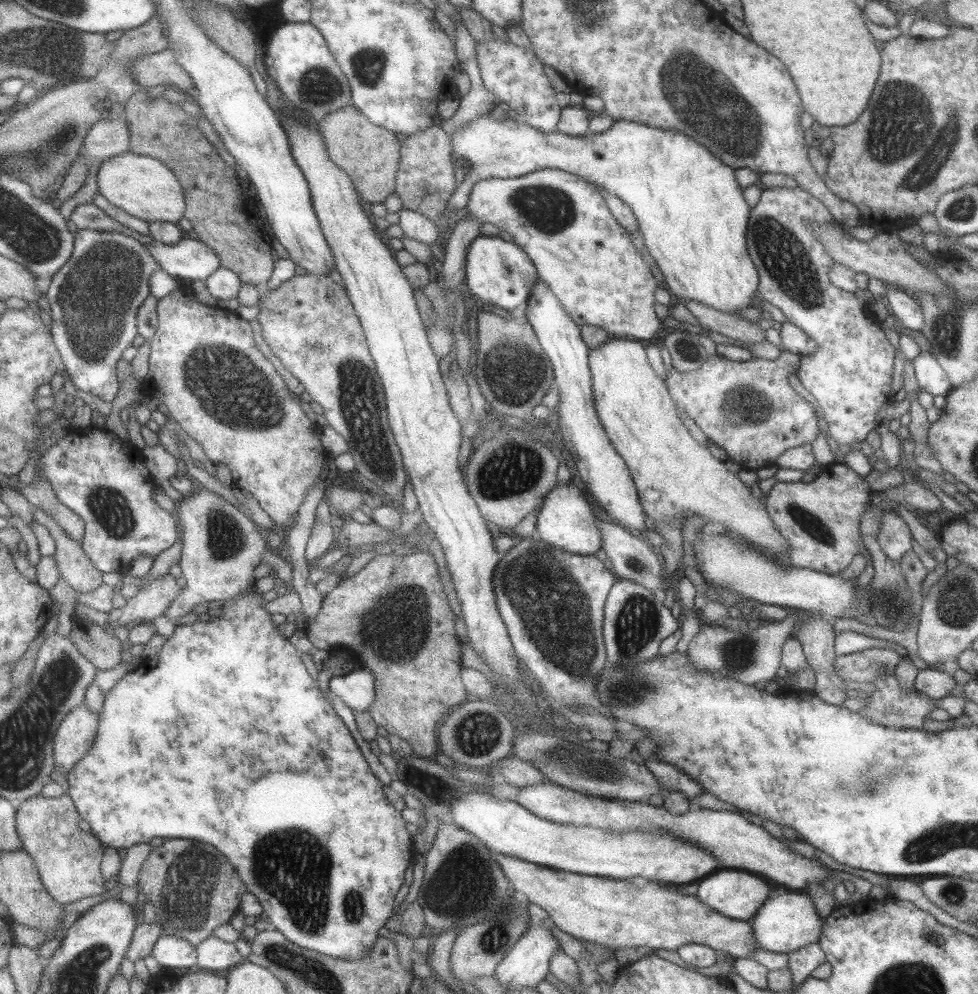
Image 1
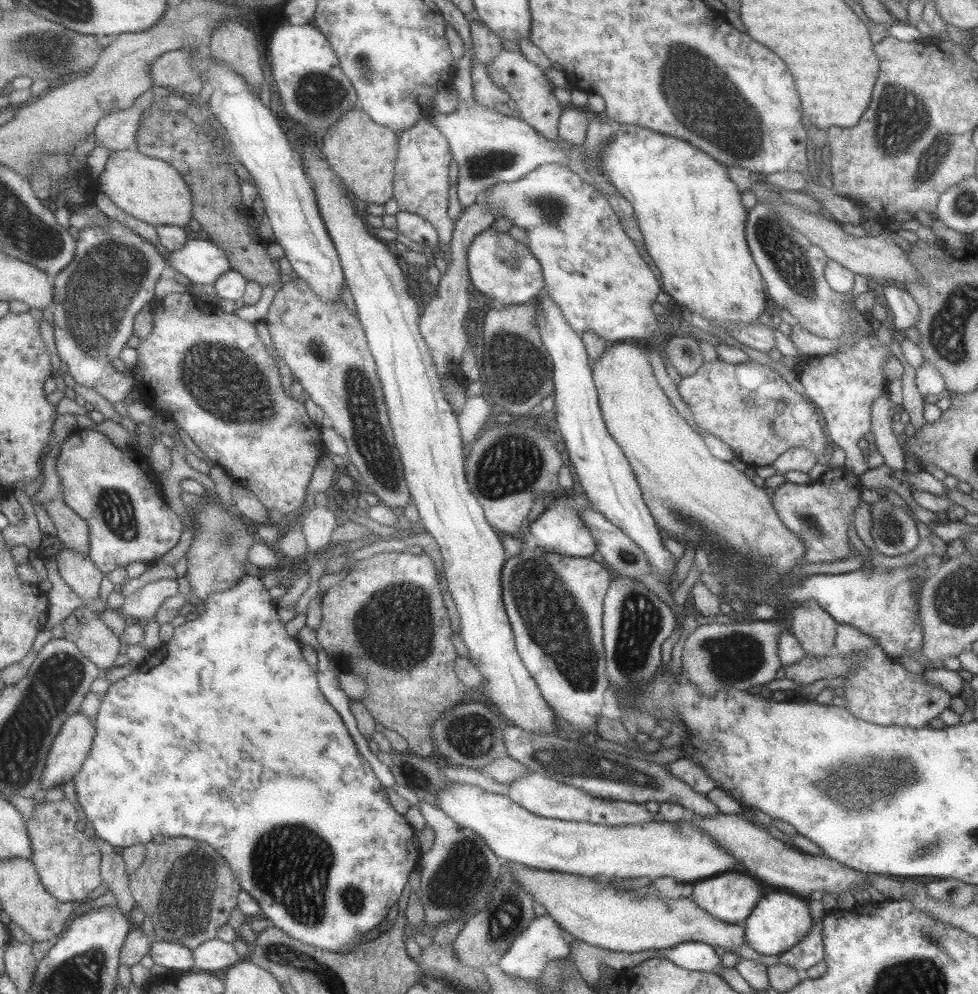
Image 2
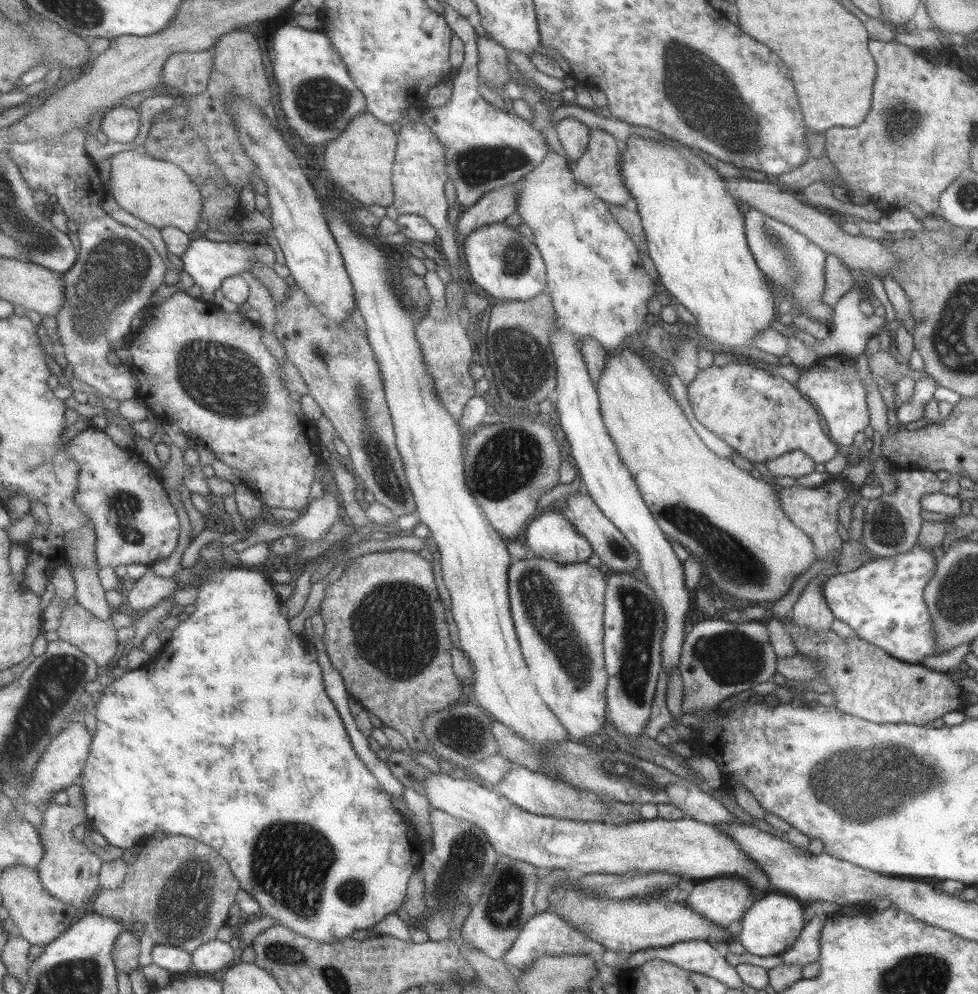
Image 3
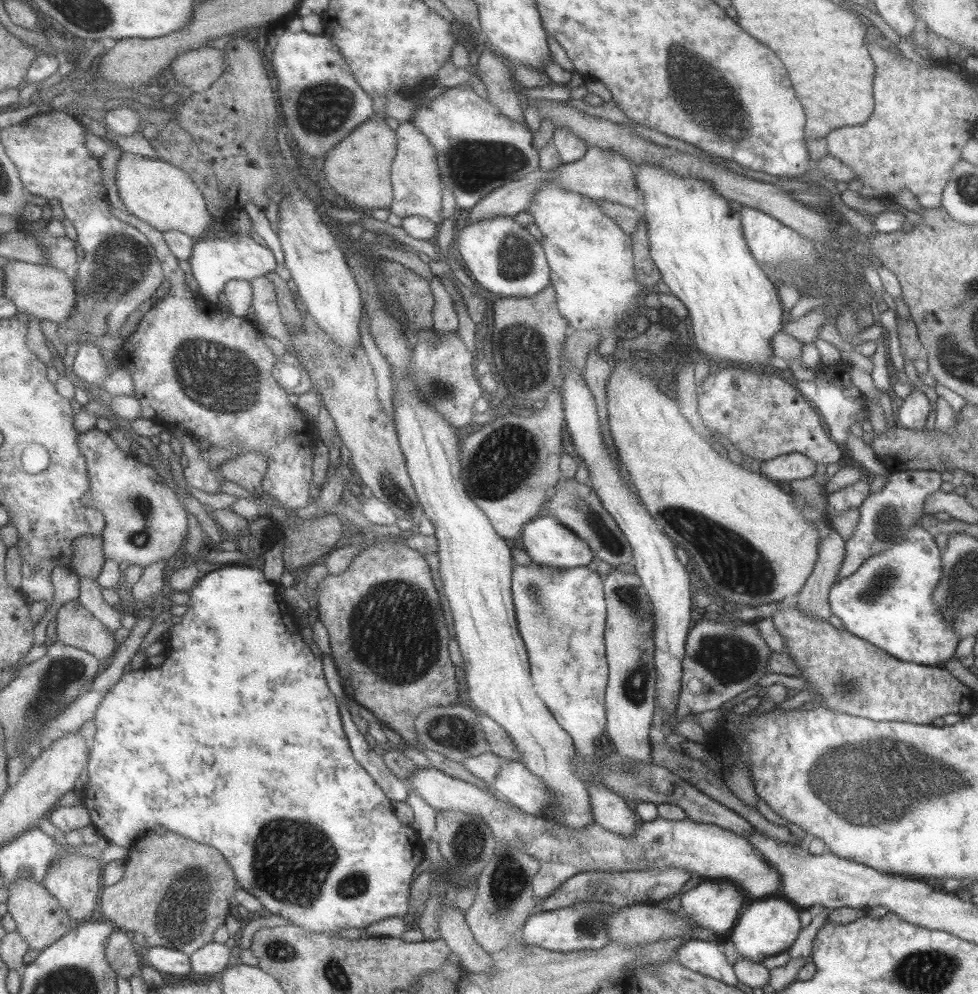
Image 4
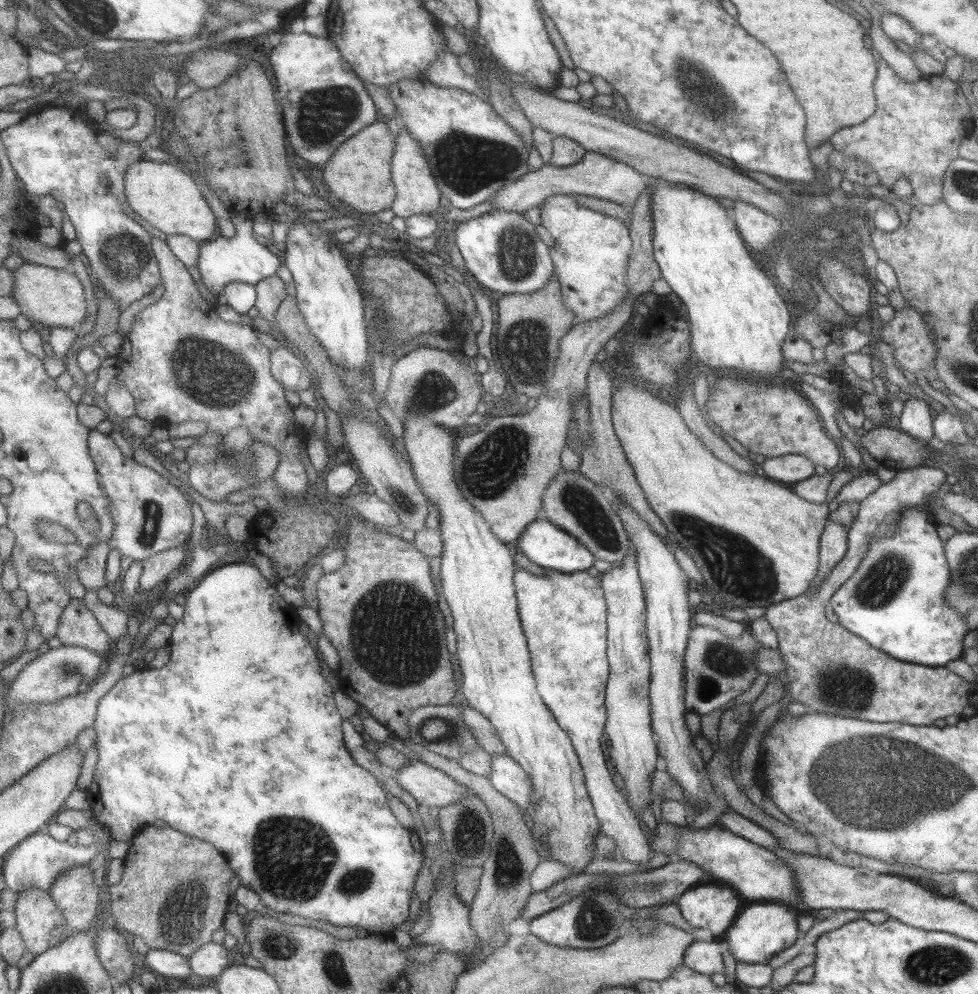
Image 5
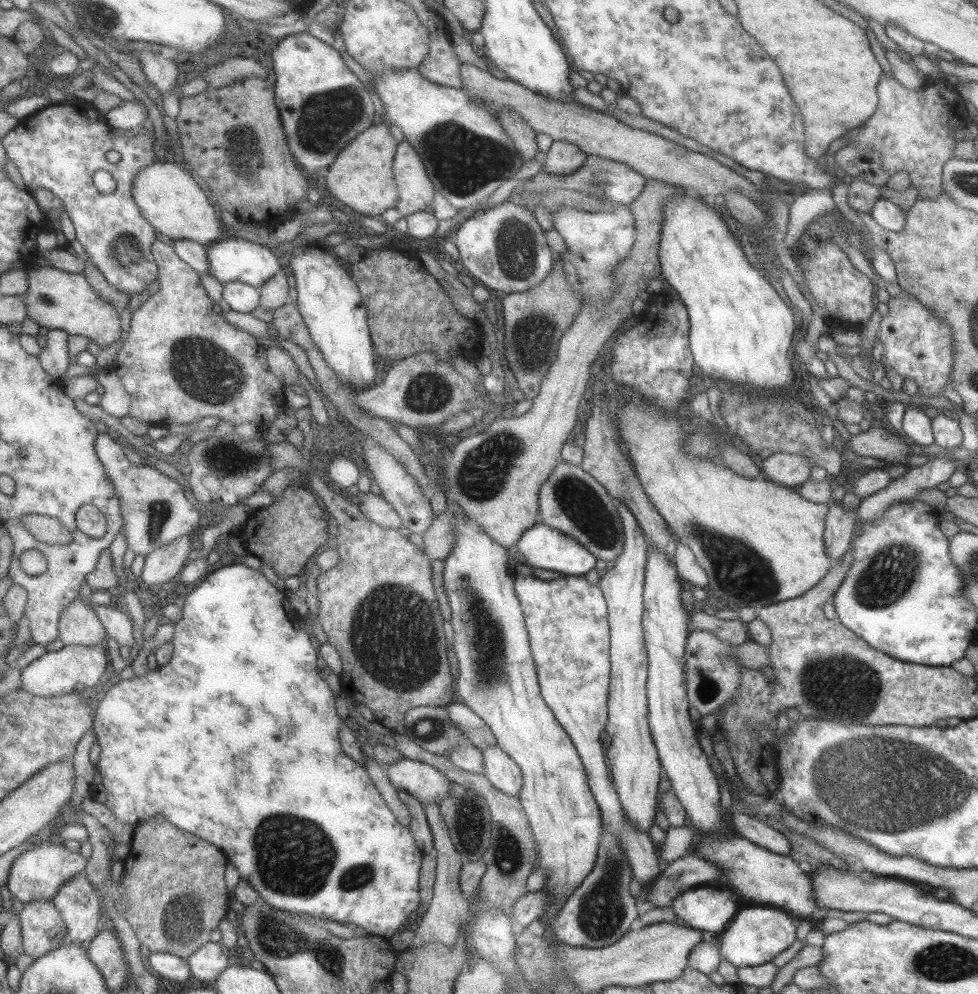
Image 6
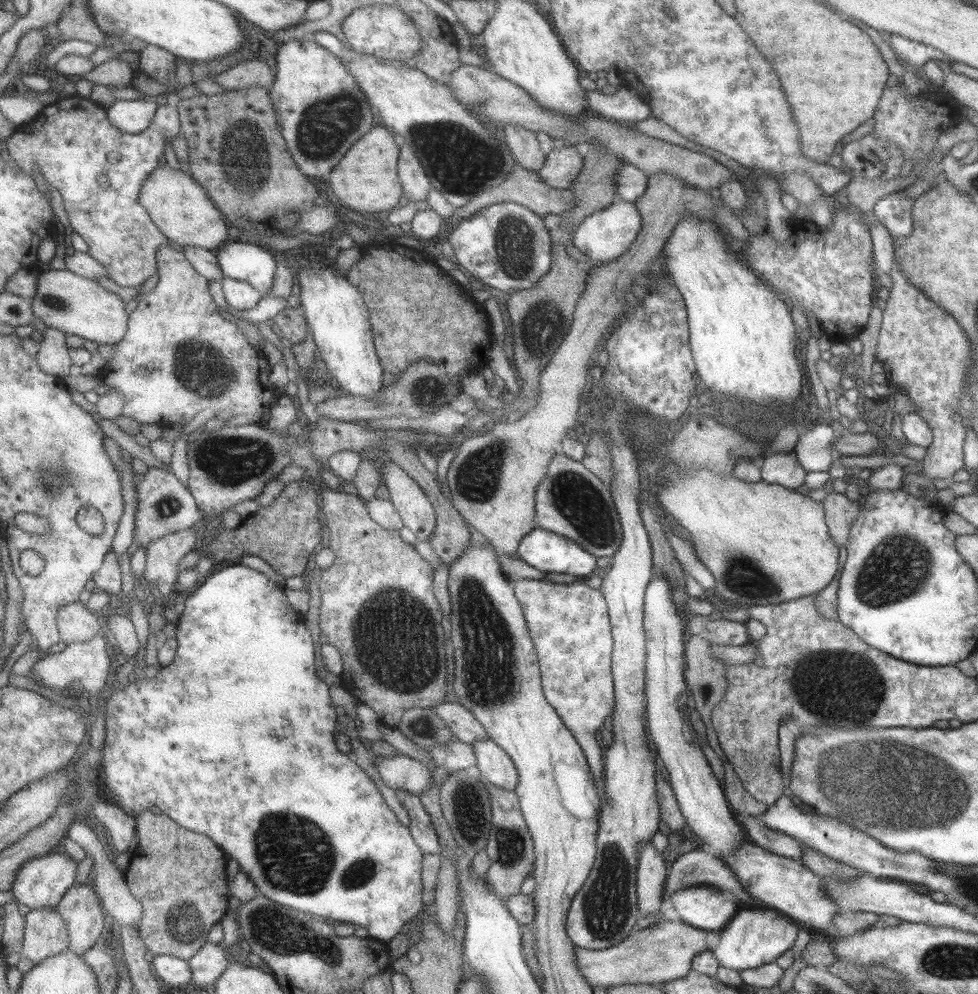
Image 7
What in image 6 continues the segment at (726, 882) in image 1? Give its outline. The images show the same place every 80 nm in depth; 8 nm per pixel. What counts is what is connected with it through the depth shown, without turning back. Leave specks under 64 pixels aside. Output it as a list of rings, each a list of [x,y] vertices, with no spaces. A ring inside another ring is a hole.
[[[695,886],[676,896],[670,906],[682,924],[705,932],[723,932],[733,920],[740,898],[732,889]]]

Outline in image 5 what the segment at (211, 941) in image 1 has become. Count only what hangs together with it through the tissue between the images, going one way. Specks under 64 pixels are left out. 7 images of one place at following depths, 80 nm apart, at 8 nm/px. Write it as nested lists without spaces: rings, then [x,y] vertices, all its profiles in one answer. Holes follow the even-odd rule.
[[[215,942],[204,944],[189,960],[193,974],[207,978],[221,977],[231,964],[229,950],[223,944]]]

